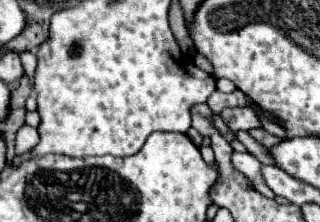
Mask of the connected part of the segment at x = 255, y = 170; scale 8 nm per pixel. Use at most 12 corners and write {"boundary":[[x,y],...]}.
{"boundary":[[233,153],[233,165],[265,197],[275,197],[263,181],[261,163],[251,153]]}

